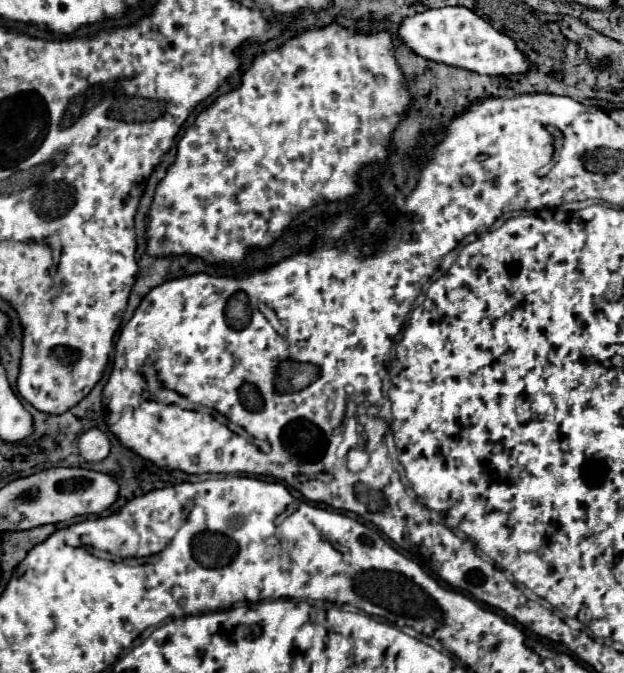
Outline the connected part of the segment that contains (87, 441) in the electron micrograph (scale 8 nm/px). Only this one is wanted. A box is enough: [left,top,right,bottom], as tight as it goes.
[79,429,109,461]

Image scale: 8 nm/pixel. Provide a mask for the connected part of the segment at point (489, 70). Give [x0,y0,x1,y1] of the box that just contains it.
[399,7,531,75]

